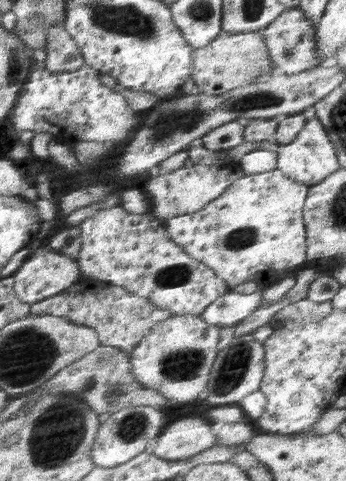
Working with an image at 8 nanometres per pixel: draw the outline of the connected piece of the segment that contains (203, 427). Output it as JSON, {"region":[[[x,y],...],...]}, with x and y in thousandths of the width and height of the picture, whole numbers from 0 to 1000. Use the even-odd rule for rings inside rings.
{"region":[[[555,865],[526,873],[497,873],[468,909],[445,927],[454,948],[480,956],[543,956],[590,936],[630,925],[627,904],[613,898],[616,875],[595,865]]]}

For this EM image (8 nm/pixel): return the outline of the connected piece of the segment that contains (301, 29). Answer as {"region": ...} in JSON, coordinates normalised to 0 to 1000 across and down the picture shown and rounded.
{"region":[[[861,15],[824,21],[798,44],[780,46],[780,52],[757,60],[757,69],[769,71],[769,87],[789,129],[783,158],[861,154],[936,133],[934,125],[916,116],[913,50],[908,44],[890,44],[879,23]]]}

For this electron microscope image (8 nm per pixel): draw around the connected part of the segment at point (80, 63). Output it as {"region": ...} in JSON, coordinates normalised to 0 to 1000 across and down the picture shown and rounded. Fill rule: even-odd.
{"region":[[[150,54],[139,87],[142,96],[130,104],[139,123],[116,139],[176,152],[214,150],[251,135],[237,104],[188,54]]]}

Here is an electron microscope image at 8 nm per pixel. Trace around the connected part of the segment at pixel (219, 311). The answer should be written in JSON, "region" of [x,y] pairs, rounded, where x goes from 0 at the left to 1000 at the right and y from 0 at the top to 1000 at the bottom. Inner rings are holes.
{"region":[[[757,601],[725,611],[697,611],[679,605],[630,620],[581,655],[607,674],[642,678],[662,688],[685,678],[720,653],[728,653],[757,628]]]}

